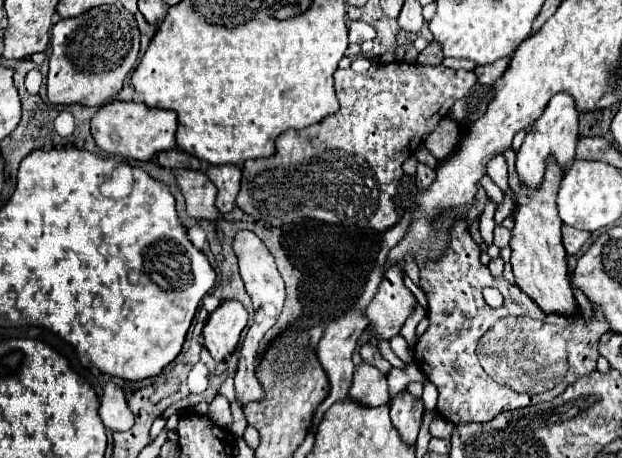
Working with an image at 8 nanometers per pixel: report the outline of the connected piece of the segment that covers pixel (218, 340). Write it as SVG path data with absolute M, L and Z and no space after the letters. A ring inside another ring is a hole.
M237 300L221 302L215 312L211 312L205 328L205 348L211 352L213 360L221 362L235 352L235 346L241 340L241 332L249 322L247 308Z

